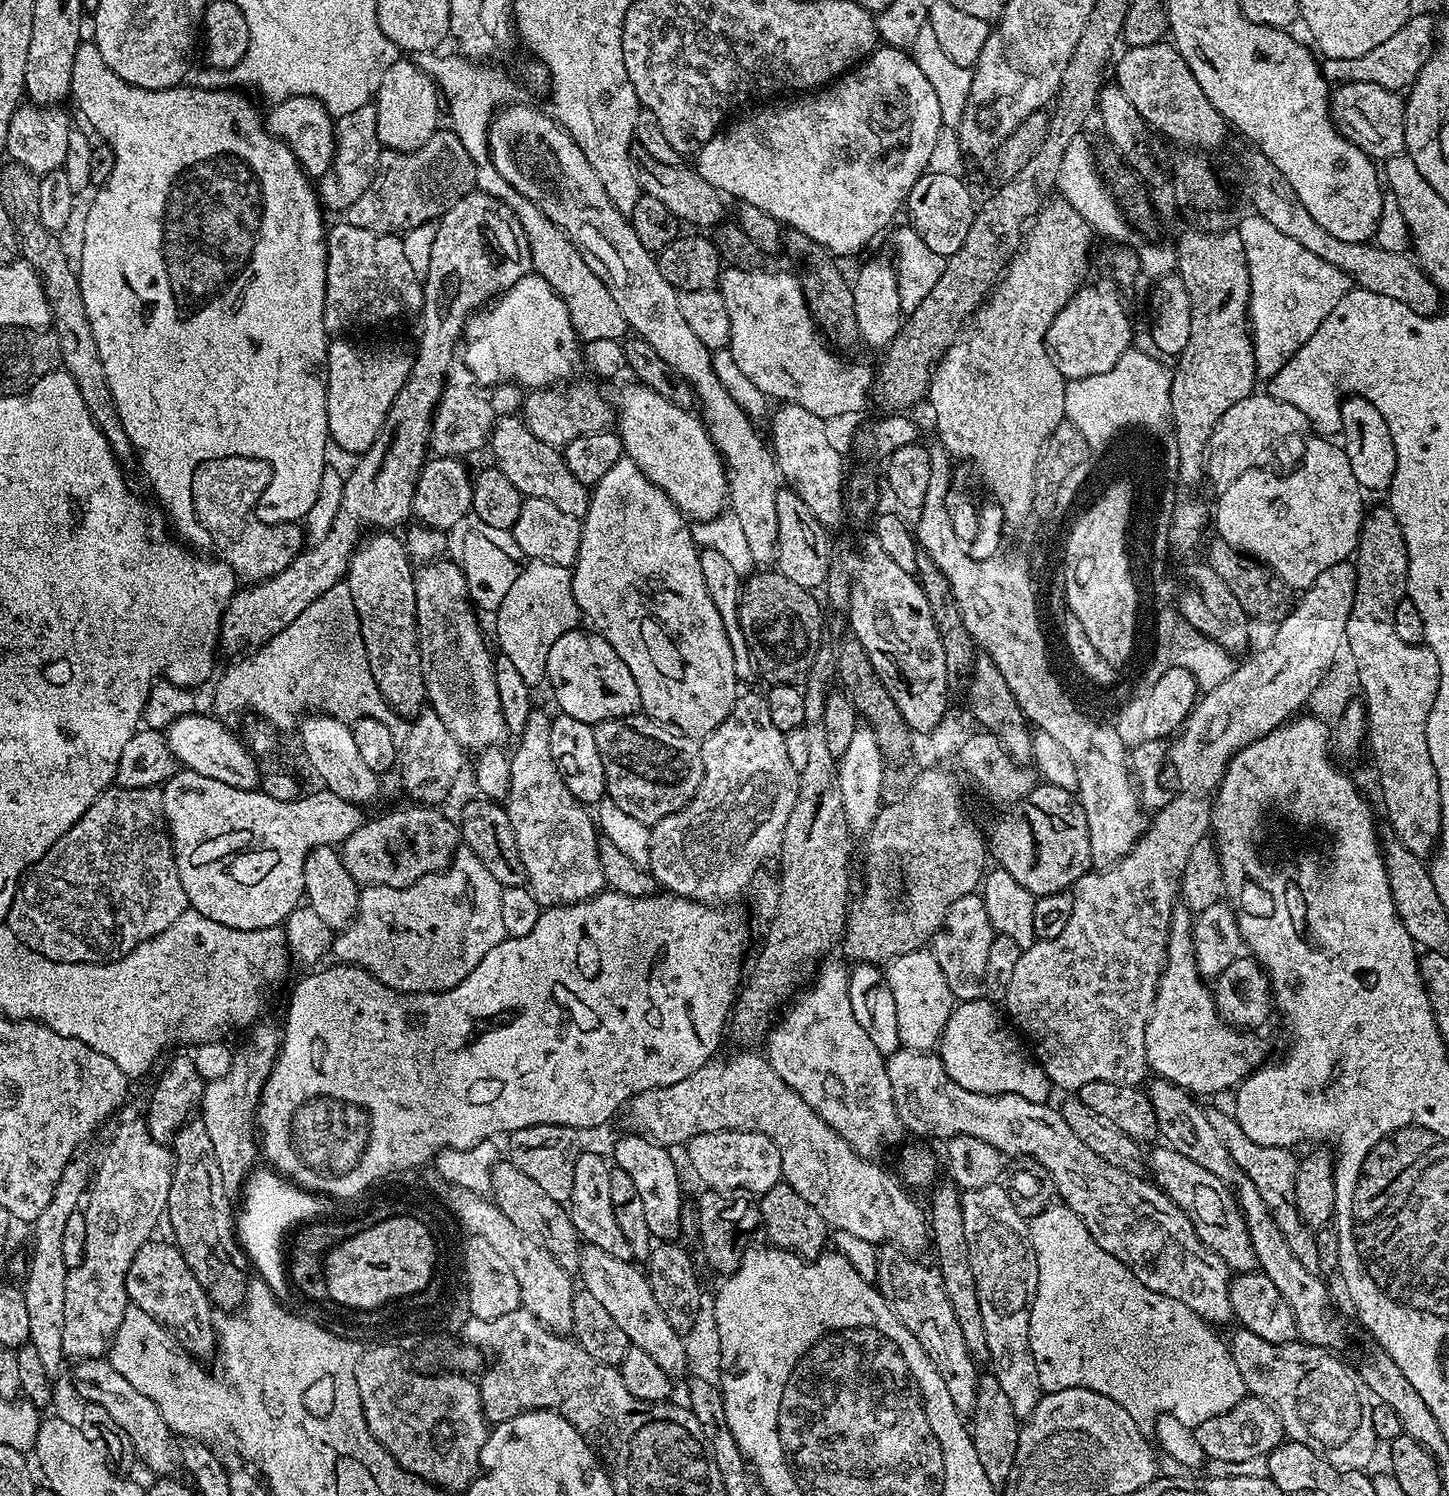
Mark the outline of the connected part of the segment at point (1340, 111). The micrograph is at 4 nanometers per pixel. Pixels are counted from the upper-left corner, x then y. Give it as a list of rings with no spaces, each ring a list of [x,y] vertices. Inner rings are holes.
[[[1372,82],[1337,85],[1330,96],[1330,114],[1349,139],[1373,159],[1385,160],[1401,155],[1405,146],[1405,99],[1395,90]]]

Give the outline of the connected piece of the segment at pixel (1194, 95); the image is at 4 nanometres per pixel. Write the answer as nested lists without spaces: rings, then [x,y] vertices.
[[[1159,42],[1152,45],[1125,47],[1124,53],[1115,61],[1116,76],[1114,83],[1120,87],[1122,94],[1126,94],[1126,98],[1130,98],[1130,102],[1134,105],[1134,110],[1138,110],[1138,114],[1143,118],[1149,129],[1161,132],[1164,136],[1169,136],[1172,140],[1177,140],[1180,144],[1189,144],[1189,149],[1204,150],[1200,148],[1216,148],[1224,140],[1224,135],[1230,132],[1230,125],[1224,119],[1224,115],[1212,105],[1210,98],[1206,98],[1206,94],[1202,94],[1202,86],[1198,86],[1198,78],[1194,78],[1194,74],[1190,74],[1190,66],[1186,66],[1186,62],[1182,58],[1182,54],[1175,46],[1168,42]]]

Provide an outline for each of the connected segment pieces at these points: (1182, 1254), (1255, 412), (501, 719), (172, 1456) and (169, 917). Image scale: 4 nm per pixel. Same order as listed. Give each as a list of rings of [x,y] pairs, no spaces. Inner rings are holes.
[[[902,1046],[893,1056],[887,1057],[886,1063],[900,1122],[911,1135],[912,1132],[916,1135],[913,1137],[937,1136],[940,1142],[944,1142],[950,1136],[970,1134],[974,1138],[982,1138],[982,1142],[990,1142],[990,1146],[997,1148],[1001,1154],[1012,1158],[1030,1156],[1042,1162],[1042,1166],[1046,1166],[1056,1183],[1059,1199],[1082,1218],[1094,1242],[1098,1242],[1102,1250],[1114,1254],[1126,1267],[1131,1268],[1132,1273],[1147,1288],[1177,1300],[1176,1272],[1180,1272],[1180,1292],[1184,1292],[1184,1298],[1181,1300],[1183,1304],[1190,1306],[1190,1310],[1194,1310],[1203,1320],[1213,1325],[1224,1324],[1228,1319],[1233,1319],[1228,1289],[1229,1266],[1222,1257],[1214,1254],[1214,1250],[1204,1245],[1202,1238],[1198,1238],[1188,1215],[1165,1192],[1160,1191],[1155,1183],[1147,1179],[1144,1181],[1140,1176],[1131,1176],[1133,1173],[1129,1169],[1110,1166],[1106,1158],[1094,1154],[1093,1150],[1070,1130],[1066,1120],[1055,1107],[1035,1104],[1014,1094],[987,1096],[981,1092],[966,1090],[966,1086],[958,1086],[958,1082],[954,1082],[954,1078],[946,1074],[944,1064],[935,1051],[919,1052]]]
[[[1253,394],[1242,398],[1218,422],[1208,440],[1206,453],[1206,480],[1223,490],[1234,482],[1237,476],[1251,469],[1248,460],[1252,456],[1263,457],[1276,444],[1276,437],[1284,439],[1284,432],[1296,432],[1300,424],[1309,424],[1305,409],[1294,406],[1290,402],[1282,402],[1267,394]]]
[[[439,558],[431,563],[421,563],[415,569],[416,577],[416,633],[420,635],[420,658],[424,661],[424,690],[427,701],[430,703],[431,709],[436,711],[438,716],[442,718],[442,722],[446,722],[446,730],[450,730],[450,734],[454,734],[454,738],[465,749],[476,748],[475,750],[483,750],[492,745],[503,745],[503,740],[510,736],[510,731],[506,724],[506,718],[503,714],[502,702],[498,696],[498,686],[496,685],[496,666],[494,663],[494,652],[488,649],[488,644],[484,641],[484,632],[480,629],[480,624],[476,621],[478,615],[477,609],[474,607],[472,600],[469,599],[468,582],[463,567],[455,560],[446,560],[447,558]]]
[[[97,1358],[95,1360],[77,1360],[71,1365],[72,1376],[76,1379],[76,1392],[81,1396],[81,1401],[89,1404],[97,1404],[104,1407],[126,1430],[130,1442],[134,1446],[137,1457],[149,1468],[161,1477],[168,1478],[173,1475],[172,1472],[178,1468],[178,1444],[174,1439],[174,1433],[170,1426],[166,1426],[166,1418],[162,1418],[162,1410],[146,1394],[138,1394],[118,1370],[114,1370],[112,1363],[106,1358]],[[173,1440],[173,1441],[172,1441]]]
[[[110,786],[106,789],[92,803],[90,810],[86,810],[86,814],[82,814],[82,818],[78,818],[78,822],[74,822],[74,826],[70,826],[70,830],[66,830],[66,834],[62,834],[62,838],[58,838],[58,842],[54,842],[54,846],[50,846],[50,850],[46,850],[46,854],[42,854],[42,858],[38,858],[35,864],[24,873],[12,899],[6,927],[14,930],[14,934],[27,948],[54,962],[108,964],[111,960],[121,960],[126,954],[130,954],[130,950],[137,948],[141,942],[149,940],[151,936],[162,934],[162,930],[166,930],[174,922],[178,922],[178,918],[184,912],[189,911],[190,905],[186,898],[186,890],[182,890],[182,878],[178,878],[178,866],[172,853],[172,837],[168,834],[168,822],[164,819],[165,807],[164,794],[159,787],[122,788]]]

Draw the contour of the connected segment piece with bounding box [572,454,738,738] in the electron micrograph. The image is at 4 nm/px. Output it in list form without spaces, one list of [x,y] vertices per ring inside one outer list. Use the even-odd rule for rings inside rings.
[[[626,454],[621,456],[618,462],[610,468],[609,473],[602,476],[589,495],[587,514],[583,517],[581,525],[579,557],[572,570],[572,593],[575,596],[576,605],[579,606],[583,615],[592,620],[594,624],[592,626],[614,646],[615,652],[630,668],[630,672],[638,684],[641,707],[645,715],[661,722],[669,722],[685,735],[702,738],[713,732],[733,708],[738,695],[738,689],[736,689],[738,681],[734,670],[733,648],[729,644],[721,614],[718,613],[713,599],[710,598],[709,590],[706,589],[699,547],[694,532],[692,536],[686,523],[688,523],[687,517],[667,493],[649,480],[634,460]]]

